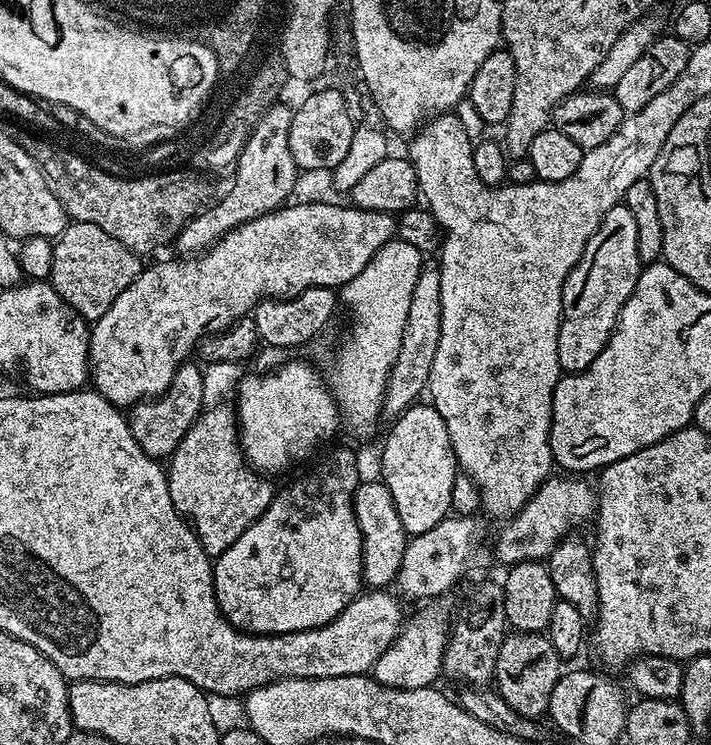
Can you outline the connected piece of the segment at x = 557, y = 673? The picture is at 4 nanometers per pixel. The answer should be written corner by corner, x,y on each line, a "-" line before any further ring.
513,631
505,635
502,650
498,650
494,688
509,704
510,709
528,719
543,717
548,711
548,695
560,681
561,675
561,658
554,646
550,646
544,632

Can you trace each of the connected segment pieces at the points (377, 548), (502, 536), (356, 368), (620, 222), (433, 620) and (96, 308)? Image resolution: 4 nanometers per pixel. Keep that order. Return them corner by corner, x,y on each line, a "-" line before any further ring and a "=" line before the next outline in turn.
365,479
356,487
354,518
362,534
364,584
372,590
384,590
395,585
396,575
402,566
402,554
406,554
410,537
404,531
402,518
398,518
398,510
394,506
394,498
390,498
390,490
384,485
383,480
=
553,474
541,484
540,489
528,499
522,511
507,521
508,524
496,536
496,556
504,566
521,564
527,560
543,561
552,553
557,542
569,535
571,524
580,524
584,519
591,517
596,510
597,489
587,484
587,479
576,474
=
394,238
386,246
382,246
382,250
378,250
378,254
374,254
374,258
370,258
370,262
366,262
366,266
362,270
362,274
358,274
350,282
346,282
343,288
339,289
338,296
344,304
348,307
348,312
352,315
352,329
348,332
348,337
344,340
344,345
340,348
340,353
336,356
336,361
329,366
326,371
326,383
332,389
332,397
336,399
336,404
340,407
340,414
345,425
349,424
356,432
368,432
376,424
376,419
381,419
384,411
384,387
390,378
390,370
394,366
394,358
398,358
398,346
402,346
402,329
406,327
406,313
410,310
410,298
414,294
414,282
418,282
418,274
421,268
425,267
426,256
425,253
419,252
414,246
410,246
410,242
=
624,203
606,210
606,218
594,230
582,258
570,270
562,290
562,310
568,308
568,324
596,324
596,352
602,354
616,329
622,306
630,298
641,270
638,254
638,226
=
424,606
417,616
409,615
406,623
401,627
398,638
390,646
390,650
386,650
386,654
382,654
382,658
378,658
378,662
372,668
370,673
373,680
377,680
382,686
390,686
391,688
430,688
437,683
436,679
441,679
442,669
444,666
444,651
448,645
448,633
450,631
450,616
444,613
440,608
428,608
432,606
=
72,220
62,230
62,234
55,237
52,249
54,250
54,266
50,277
52,289
85,322
95,322
98,318
102,318
102,314
106,314
106,310
110,310
110,306
114,306
114,298
118,298
118,294
122,294
122,290
126,290
126,286
130,286
130,282
134,282
134,278
138,278
138,274
142,270
141,257
126,246
122,246
122,242
118,242
118,238
110,238
110,234
106,234
106,230
102,230
102,226
94,226
94,222

